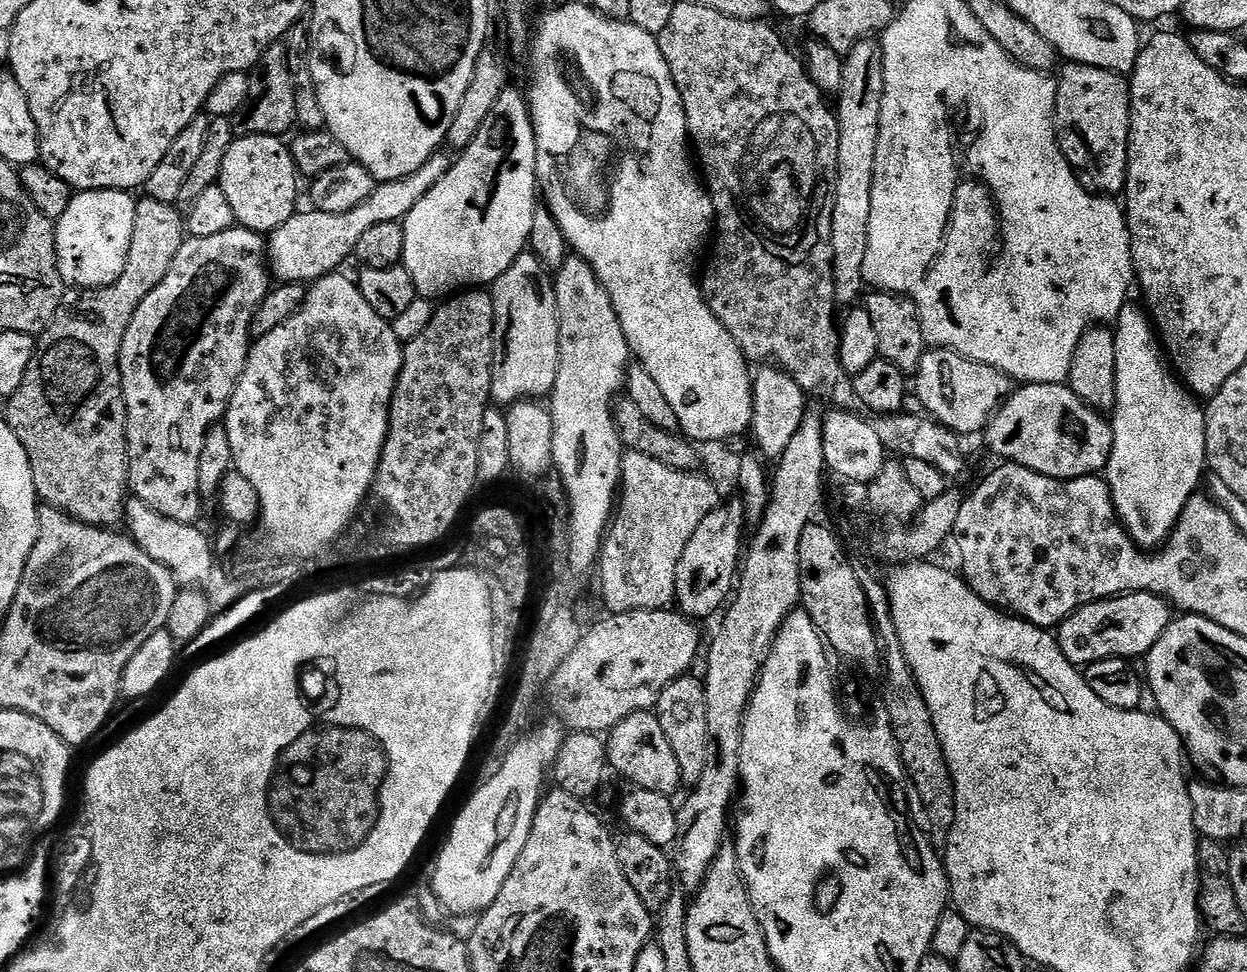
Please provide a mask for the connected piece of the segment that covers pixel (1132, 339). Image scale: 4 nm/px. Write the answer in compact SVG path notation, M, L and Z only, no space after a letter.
M1132 302L1125 304L1123 310L1120 311L1120 316L1114 321L1114 335L1116 338L1116 406L1110 412L1112 453L1108 459L1106 479L1108 481L1108 489L1112 491L1112 501L1116 507L1116 515L1119 516L1121 524L1123 524L1124 529L1131 536L1132 541L1135 544L1139 544L1145 550L1156 550L1163 545L1164 541L1168 539L1169 534L1175 530L1186 502L1190 502L1190 498L1197 495L1199 488L1196 487L1199 484L1201 487L1202 481L1205 479L1206 465L1208 463L1208 455L1206 454L1206 412L1202 407L1201 401L1177 379L1173 369L1166 363L1165 353L1162 351L1158 333L1150 319L1149 313L1143 307L1140 307L1141 309L1135 308L1134 304Z

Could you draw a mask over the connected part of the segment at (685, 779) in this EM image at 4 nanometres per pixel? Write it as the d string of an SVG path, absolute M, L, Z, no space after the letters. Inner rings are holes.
M685 674L679 676L658 698L654 709L658 723L670 747L674 749L674 758L678 758L680 782L684 786L694 786L698 778L702 778L702 770L706 770L706 754L708 753L708 735L706 734L706 690L704 681L699 675Z

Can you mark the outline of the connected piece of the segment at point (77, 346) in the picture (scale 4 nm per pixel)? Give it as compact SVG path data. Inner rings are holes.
M145 195L137 199L134 210L134 238L130 238L130 254L126 262L126 270L122 270L122 278L105 288L86 288L83 290L68 290L64 293L64 300L60 303L60 308L56 311L56 317L48 323L46 331L39 333L36 342L36 353L26 370L26 378L22 378L22 386L7 401L8 413L6 419L14 430L18 442L26 450L26 458L30 458L30 470L34 474L34 486L36 495L49 508L57 508L60 512L65 512L70 518L78 522L90 525L91 528L102 528L112 530L125 519L125 503L129 499L130 489L128 487L128 411L124 401L124 391L120 385L120 351L122 342L126 338L126 330L138 310L138 306L166 278L174 258L178 258L178 250L186 239L186 220L181 209L176 204L158 202L154 198Z

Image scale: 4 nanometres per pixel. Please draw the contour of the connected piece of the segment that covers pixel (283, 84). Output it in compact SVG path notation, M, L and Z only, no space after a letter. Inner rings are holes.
M277 42L267 48L256 67L248 72L248 77L250 78L250 95L246 97L246 106L242 106L239 116L235 117L235 131L240 136L287 137L297 127L296 87L290 74L287 47Z

